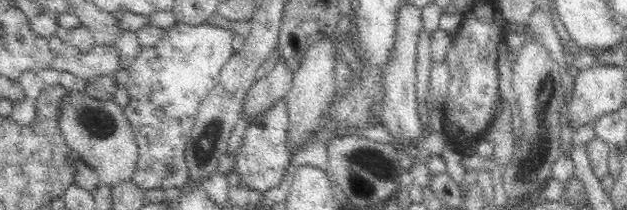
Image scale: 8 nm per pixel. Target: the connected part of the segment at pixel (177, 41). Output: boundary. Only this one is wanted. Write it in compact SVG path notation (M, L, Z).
M229 21L231 26L205 23L193 27L174 25L165 28L159 43L155 47L141 48L136 60L127 69L129 79L125 87L131 96L131 103L129 103L129 107L123 108L123 111L133 125L136 141L139 145L140 165L136 174L133 175L133 183L142 191L182 189L189 181L184 159L185 149L192 127L198 117L200 103L217 85L221 71L237 52L233 46L233 38L237 33L235 31L236 23Z

